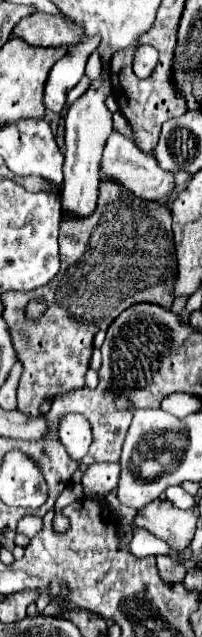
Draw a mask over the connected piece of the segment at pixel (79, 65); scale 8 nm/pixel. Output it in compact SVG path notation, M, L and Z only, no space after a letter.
M85 36L53 66L45 86L45 106L51 112L55 114L63 112L67 92L81 80L85 72L85 62L97 50L99 42L101 42L99 36Z

